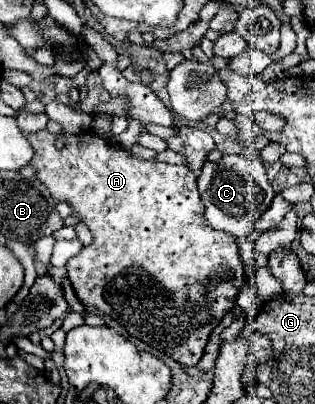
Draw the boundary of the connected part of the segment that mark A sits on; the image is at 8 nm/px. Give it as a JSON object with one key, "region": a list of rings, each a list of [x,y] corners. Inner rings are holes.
{"region":[[[87,129],[75,135],[69,133],[59,133],[53,135],[51,131],[37,131],[33,135],[25,135],[29,139],[29,143],[33,145],[33,159],[31,159],[31,167],[35,167],[35,177],[49,189],[49,193],[53,195],[53,199],[57,203],[69,203],[71,205],[71,213],[79,217],[81,223],[85,223],[89,227],[89,231],[93,233],[93,249],[81,249],[73,259],[69,259],[67,263],[67,277],[73,283],[73,289],[79,297],[79,301],[83,305],[91,305],[95,309],[99,309],[101,313],[109,315],[111,319],[119,321],[129,335],[141,339],[143,343],[147,343],[149,347],[155,347],[159,351],[163,351],[165,355],[169,355],[171,359],[175,359],[181,365],[197,365],[197,361],[203,355],[203,347],[207,345],[209,333],[215,329],[215,325],[223,319],[223,315],[227,311],[233,309],[235,299],[239,295],[239,291],[245,285],[245,269],[243,269],[243,261],[239,255],[239,245],[235,241],[233,235],[225,235],[225,231],[217,231],[213,227],[209,227],[209,223],[205,223],[205,207],[201,207],[201,195],[197,191],[197,177],[193,171],[189,171],[189,167],[185,165],[169,165],[169,163],[159,163],[159,161],[141,161],[137,157],[133,157],[129,151],[113,145],[109,139],[101,137],[99,133]],[[57,139],[63,139],[65,145],[61,149],[57,149]]]}

